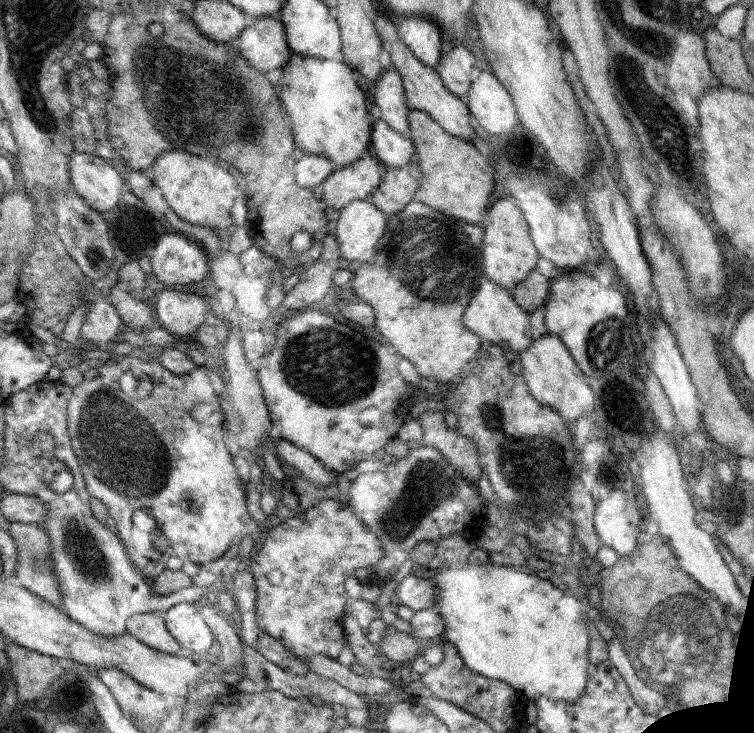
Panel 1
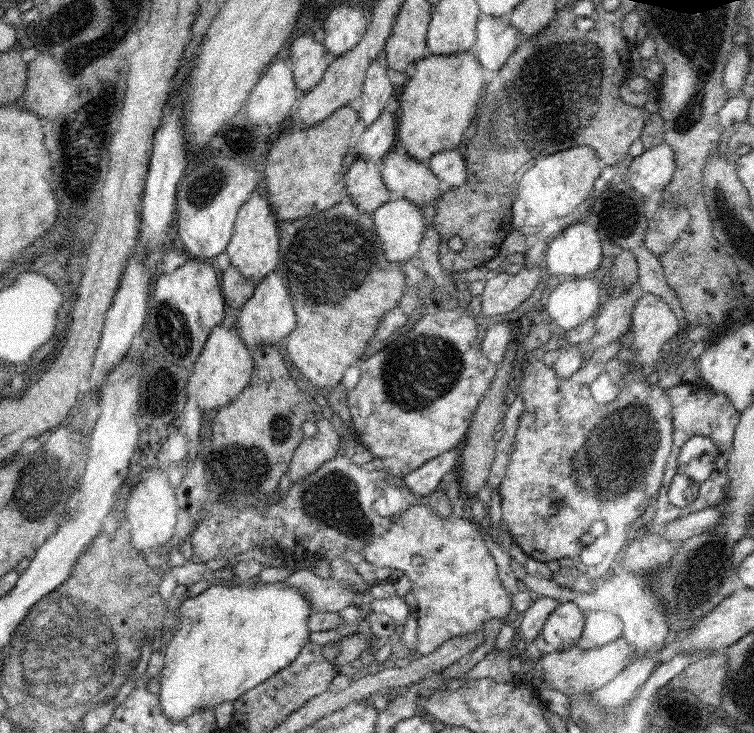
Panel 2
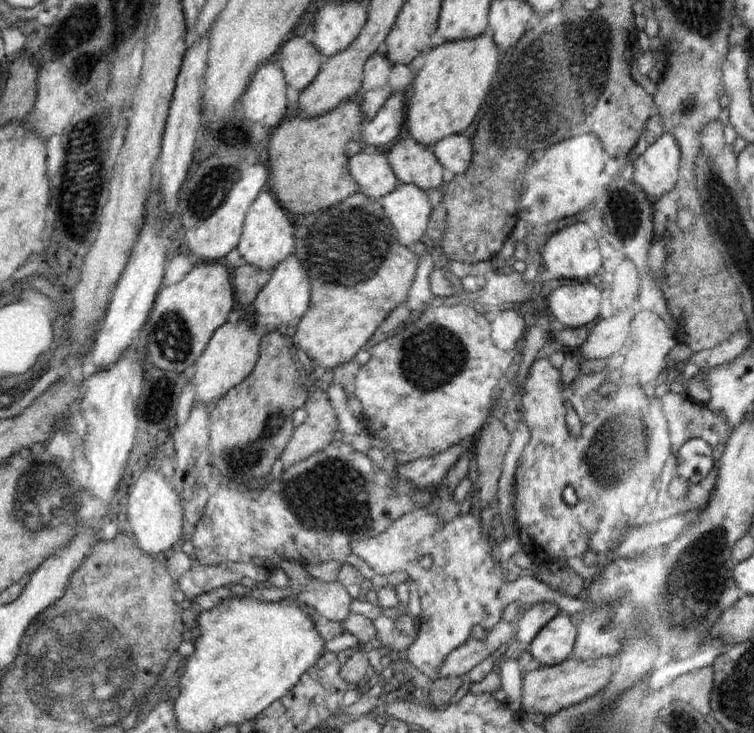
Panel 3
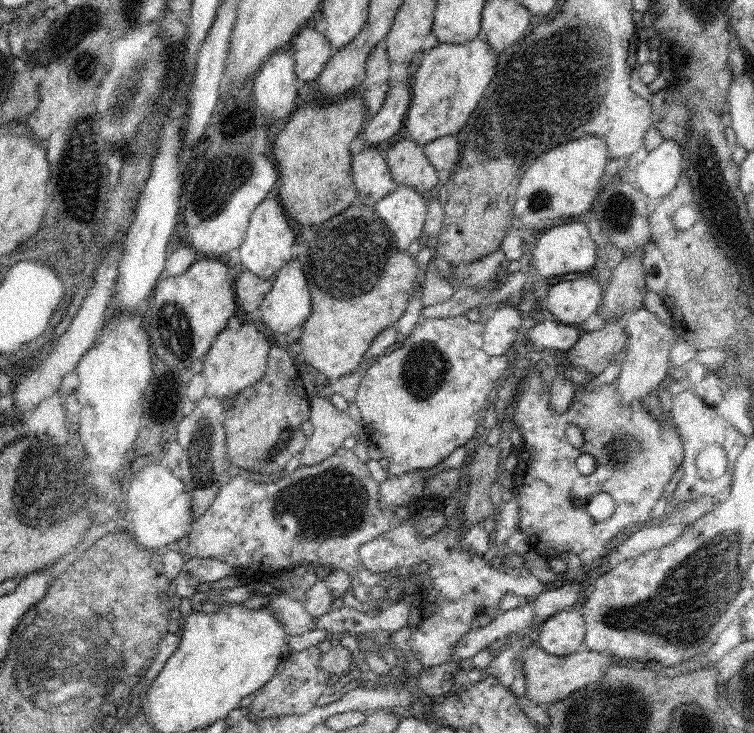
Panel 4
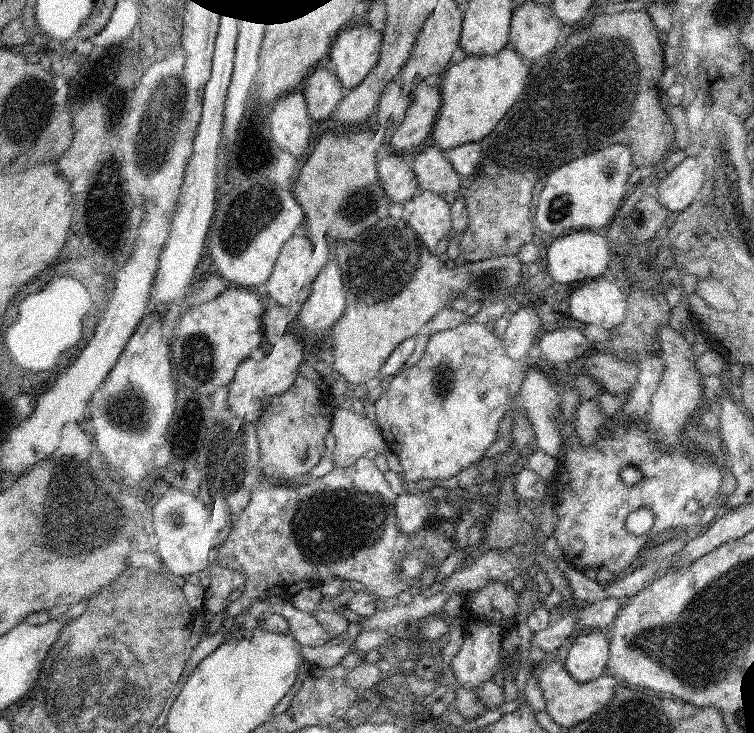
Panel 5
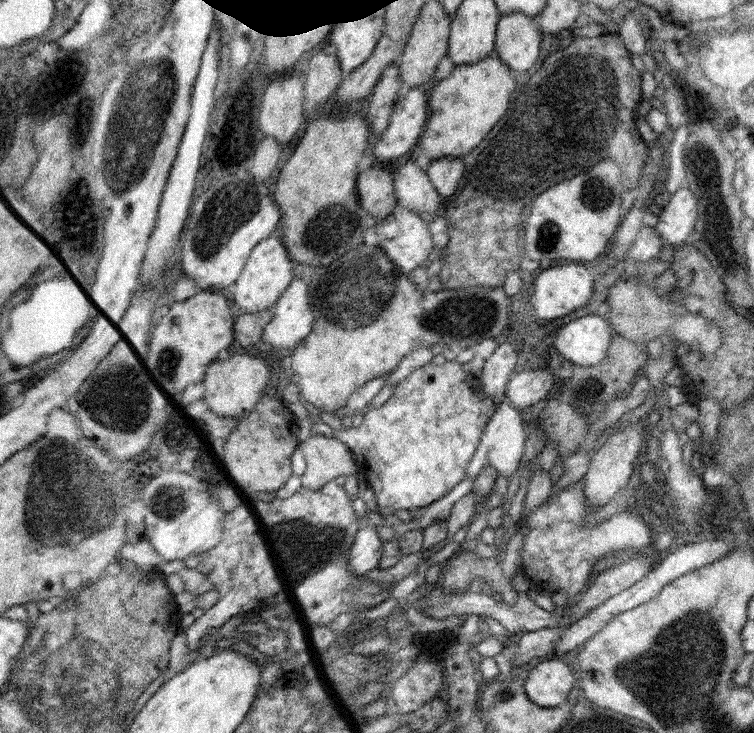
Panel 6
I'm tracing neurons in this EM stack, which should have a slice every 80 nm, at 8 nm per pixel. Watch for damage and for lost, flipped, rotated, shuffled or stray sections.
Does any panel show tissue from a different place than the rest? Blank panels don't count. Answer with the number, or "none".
none

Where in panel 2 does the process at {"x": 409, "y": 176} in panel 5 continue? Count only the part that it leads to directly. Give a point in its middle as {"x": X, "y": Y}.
{"x": 369, "y": 191}

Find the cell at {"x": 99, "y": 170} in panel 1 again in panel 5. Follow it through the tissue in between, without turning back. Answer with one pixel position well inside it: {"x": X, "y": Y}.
{"x": 678, "y": 192}

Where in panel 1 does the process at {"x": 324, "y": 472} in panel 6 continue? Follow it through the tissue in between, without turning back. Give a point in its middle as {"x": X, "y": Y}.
{"x": 460, "y": 452}

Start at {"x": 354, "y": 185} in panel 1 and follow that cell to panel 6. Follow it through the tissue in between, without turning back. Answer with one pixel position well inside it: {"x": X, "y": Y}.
{"x": 416, "y": 191}

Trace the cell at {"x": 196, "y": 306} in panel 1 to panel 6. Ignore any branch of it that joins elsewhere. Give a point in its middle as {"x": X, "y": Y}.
{"x": 585, "y": 341}

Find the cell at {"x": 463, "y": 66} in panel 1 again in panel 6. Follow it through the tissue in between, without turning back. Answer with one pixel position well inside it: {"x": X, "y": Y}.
{"x": 323, "y": 76}

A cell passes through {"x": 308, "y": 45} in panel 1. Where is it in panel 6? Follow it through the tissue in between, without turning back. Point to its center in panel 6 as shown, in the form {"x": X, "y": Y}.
{"x": 475, "y": 26}

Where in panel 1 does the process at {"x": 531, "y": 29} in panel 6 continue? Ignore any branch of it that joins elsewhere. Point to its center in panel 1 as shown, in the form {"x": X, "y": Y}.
{"x": 263, "y": 44}

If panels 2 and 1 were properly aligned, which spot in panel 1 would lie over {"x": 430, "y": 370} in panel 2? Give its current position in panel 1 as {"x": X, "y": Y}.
{"x": 317, "y": 367}

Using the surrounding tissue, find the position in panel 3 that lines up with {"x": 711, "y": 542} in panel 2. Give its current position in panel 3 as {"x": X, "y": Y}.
{"x": 705, "y": 542}

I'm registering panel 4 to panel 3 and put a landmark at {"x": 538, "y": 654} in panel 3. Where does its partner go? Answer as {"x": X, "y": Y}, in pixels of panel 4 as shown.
{"x": 544, "y": 643}

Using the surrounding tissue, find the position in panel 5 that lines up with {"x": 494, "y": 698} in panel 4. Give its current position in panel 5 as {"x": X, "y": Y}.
{"x": 523, "y": 718}

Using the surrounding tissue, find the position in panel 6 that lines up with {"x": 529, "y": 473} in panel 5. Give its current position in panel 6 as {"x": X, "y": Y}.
{"x": 486, "y": 507}

